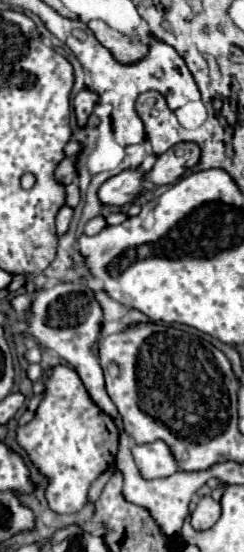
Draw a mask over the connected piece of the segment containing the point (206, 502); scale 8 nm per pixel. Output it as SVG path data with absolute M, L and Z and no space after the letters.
M205 496L199 500L197 508L191 512L191 526L199 532L207 530L219 520L219 516L221 516L221 504L211 496Z

